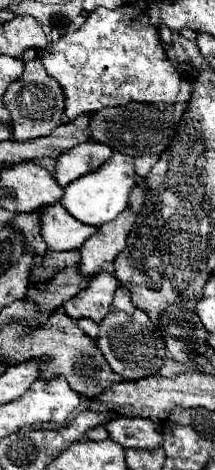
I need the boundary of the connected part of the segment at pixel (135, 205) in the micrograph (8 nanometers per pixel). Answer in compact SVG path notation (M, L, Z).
M138 184L134 188L134 194L130 194L130 206L114 218L114 222L106 222L106 226L100 226L100 232L94 234L84 242L80 248L80 262L78 270L82 272L82 278L92 278L98 274L108 262L114 262L114 258L124 250L128 232L142 210L142 198L144 198L144 184Z

